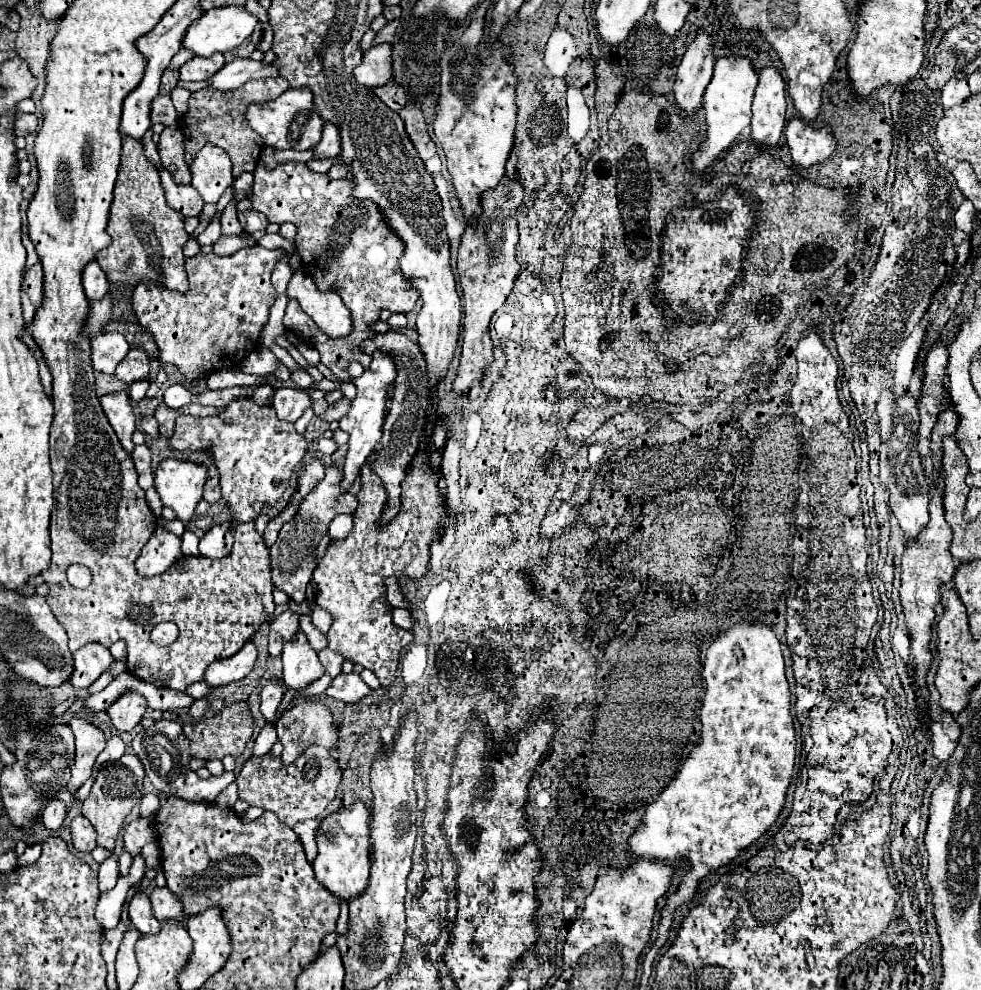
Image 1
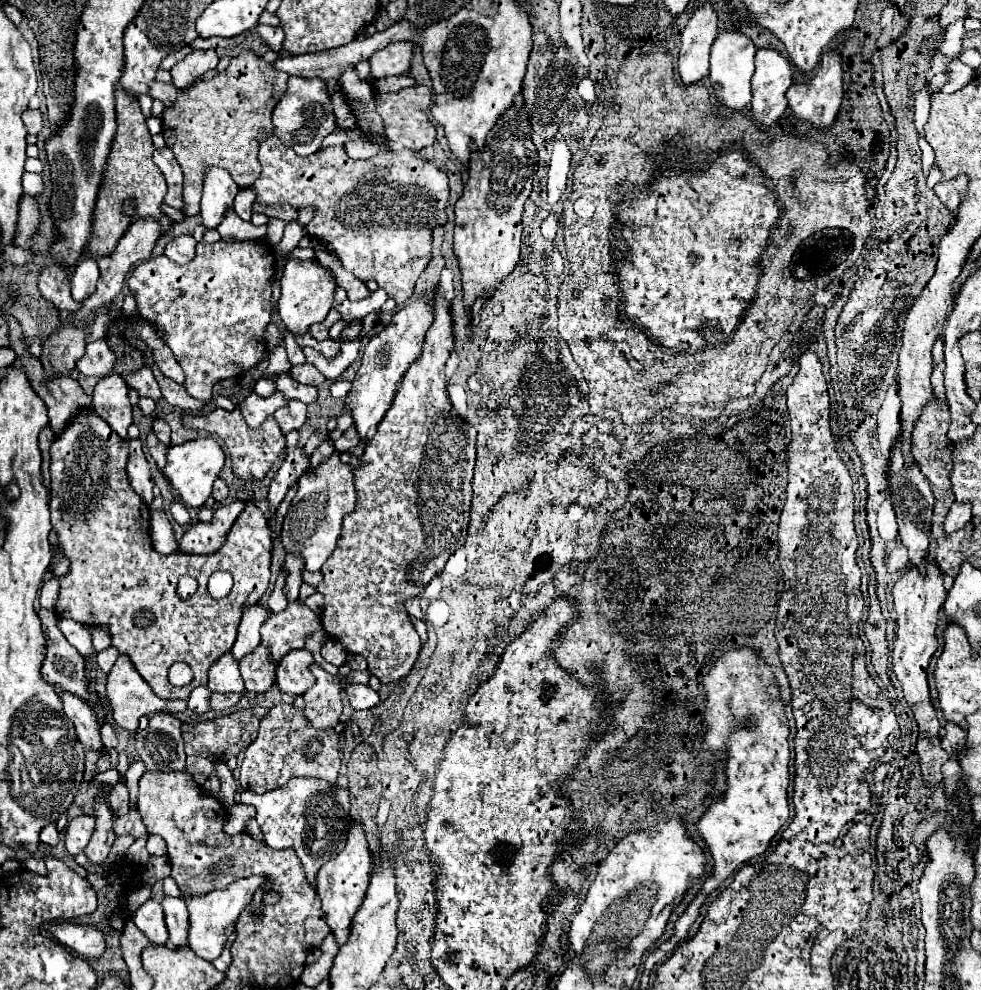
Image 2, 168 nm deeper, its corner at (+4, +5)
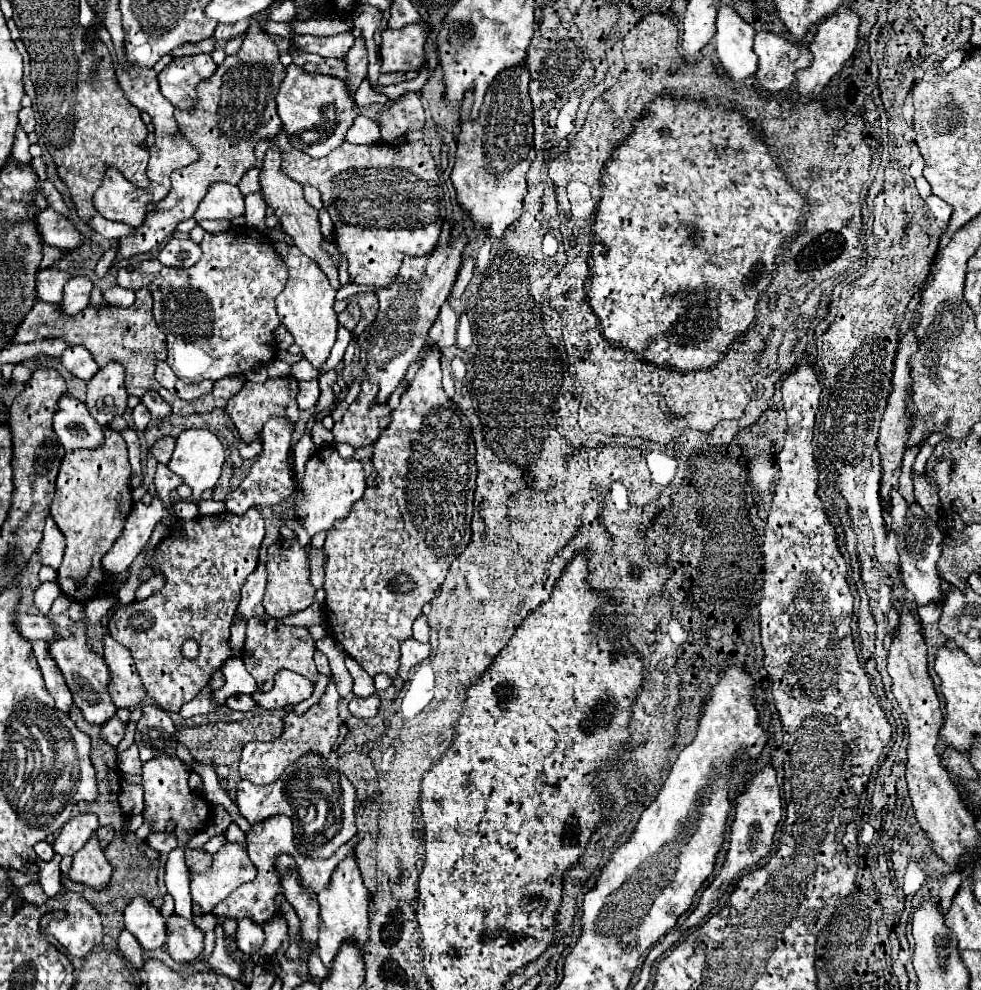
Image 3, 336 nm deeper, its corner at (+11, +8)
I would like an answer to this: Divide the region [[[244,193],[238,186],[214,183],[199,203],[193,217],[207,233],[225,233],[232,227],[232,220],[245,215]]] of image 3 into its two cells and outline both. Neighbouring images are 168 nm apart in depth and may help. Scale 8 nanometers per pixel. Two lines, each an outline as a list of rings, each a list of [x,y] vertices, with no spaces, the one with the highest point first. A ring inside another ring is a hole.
[[[214,183],[199,203],[193,217],[199,222],[205,219],[238,220],[245,215],[244,193],[238,186]]]
[[[211,219],[211,220],[201,220],[198,222],[198,226],[202,227],[202,229],[207,232],[207,233],[213,233],[216,234],[217,233],[225,233],[225,231],[229,230],[232,227],[232,223],[230,223],[230,221],[227,219]]]

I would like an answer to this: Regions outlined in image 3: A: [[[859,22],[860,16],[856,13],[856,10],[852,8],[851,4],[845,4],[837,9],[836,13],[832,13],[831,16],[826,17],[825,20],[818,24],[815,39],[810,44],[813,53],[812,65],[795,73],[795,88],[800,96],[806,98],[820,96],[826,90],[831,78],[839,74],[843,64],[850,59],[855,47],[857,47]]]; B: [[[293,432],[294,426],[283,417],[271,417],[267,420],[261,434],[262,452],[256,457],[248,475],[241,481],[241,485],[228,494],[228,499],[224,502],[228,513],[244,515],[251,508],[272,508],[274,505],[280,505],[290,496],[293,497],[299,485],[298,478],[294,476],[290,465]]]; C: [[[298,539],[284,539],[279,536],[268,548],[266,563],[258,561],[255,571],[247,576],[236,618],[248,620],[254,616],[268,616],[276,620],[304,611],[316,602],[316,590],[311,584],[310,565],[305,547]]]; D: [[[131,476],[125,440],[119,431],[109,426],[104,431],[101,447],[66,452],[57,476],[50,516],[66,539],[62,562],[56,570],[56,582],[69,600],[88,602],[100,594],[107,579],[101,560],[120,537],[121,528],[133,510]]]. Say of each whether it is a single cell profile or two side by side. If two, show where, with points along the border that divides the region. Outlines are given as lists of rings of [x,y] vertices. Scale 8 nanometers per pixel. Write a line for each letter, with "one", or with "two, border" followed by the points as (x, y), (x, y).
A: one
B: one
C: two, border (266, 563), (267, 581), (261, 600), (266, 615)
D: one

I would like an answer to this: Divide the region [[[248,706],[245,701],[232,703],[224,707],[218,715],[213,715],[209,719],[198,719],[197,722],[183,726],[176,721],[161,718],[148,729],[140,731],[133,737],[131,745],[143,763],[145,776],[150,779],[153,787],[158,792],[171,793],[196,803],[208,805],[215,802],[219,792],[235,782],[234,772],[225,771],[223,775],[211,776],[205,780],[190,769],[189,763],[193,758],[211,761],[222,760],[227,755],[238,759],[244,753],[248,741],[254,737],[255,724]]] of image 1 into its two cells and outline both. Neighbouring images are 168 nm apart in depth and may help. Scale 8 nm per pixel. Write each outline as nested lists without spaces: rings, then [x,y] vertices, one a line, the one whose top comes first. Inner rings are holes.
[[[245,701],[232,703],[222,709],[218,715],[213,717],[198,719],[197,722],[183,725],[183,733],[189,740],[189,750],[192,758],[211,761],[213,759],[222,760],[227,755],[232,755],[238,759],[246,745],[254,737],[254,719],[250,712],[250,707]]]
[[[163,718],[155,721],[154,725],[133,737],[131,745],[134,753],[143,763],[145,776],[147,775],[158,792],[171,793],[182,799],[208,805],[215,802],[219,792],[222,792],[226,786],[235,782],[235,774],[231,771],[225,771],[223,775],[211,776],[205,780],[190,769],[189,763],[193,758],[190,755],[189,740],[183,733],[183,726],[176,721]]]

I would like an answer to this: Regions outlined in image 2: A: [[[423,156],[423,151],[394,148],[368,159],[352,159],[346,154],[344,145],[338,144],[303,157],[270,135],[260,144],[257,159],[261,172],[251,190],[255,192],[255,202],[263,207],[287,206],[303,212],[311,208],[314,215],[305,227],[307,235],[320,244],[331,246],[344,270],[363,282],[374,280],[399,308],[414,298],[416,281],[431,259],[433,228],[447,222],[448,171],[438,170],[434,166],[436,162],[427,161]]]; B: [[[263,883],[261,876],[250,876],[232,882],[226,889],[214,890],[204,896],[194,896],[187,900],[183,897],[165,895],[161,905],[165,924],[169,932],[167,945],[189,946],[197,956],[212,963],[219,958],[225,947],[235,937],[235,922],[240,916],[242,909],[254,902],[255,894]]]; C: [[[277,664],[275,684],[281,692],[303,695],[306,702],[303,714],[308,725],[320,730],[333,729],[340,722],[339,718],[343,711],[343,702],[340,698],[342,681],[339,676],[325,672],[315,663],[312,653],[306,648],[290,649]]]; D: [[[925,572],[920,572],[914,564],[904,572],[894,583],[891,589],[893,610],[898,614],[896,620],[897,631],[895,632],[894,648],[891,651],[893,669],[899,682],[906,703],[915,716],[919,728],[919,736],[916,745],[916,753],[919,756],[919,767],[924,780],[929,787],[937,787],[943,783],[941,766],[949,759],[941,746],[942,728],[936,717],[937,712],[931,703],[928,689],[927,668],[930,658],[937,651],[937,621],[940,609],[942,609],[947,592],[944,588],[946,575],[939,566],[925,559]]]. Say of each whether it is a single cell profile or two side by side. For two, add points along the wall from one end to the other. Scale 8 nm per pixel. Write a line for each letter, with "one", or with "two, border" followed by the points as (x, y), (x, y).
A: one
B: two, border (186, 900), (188, 913), (187, 944)
C: two, border (314, 662), (310, 667), (314, 682), (302, 694)
D: one

